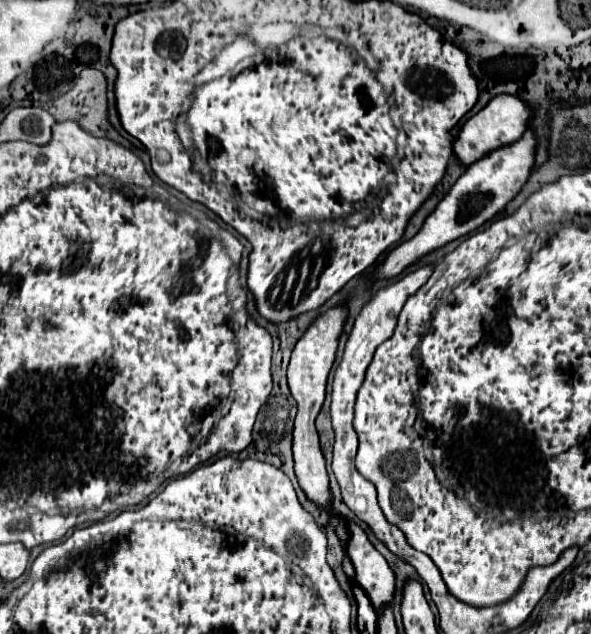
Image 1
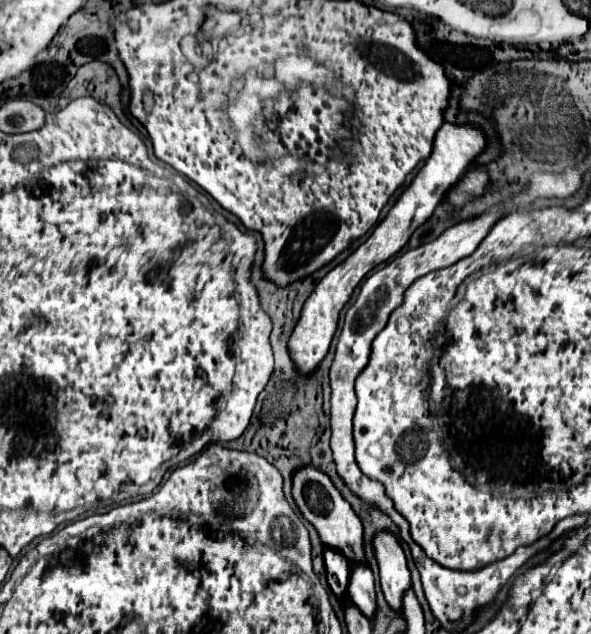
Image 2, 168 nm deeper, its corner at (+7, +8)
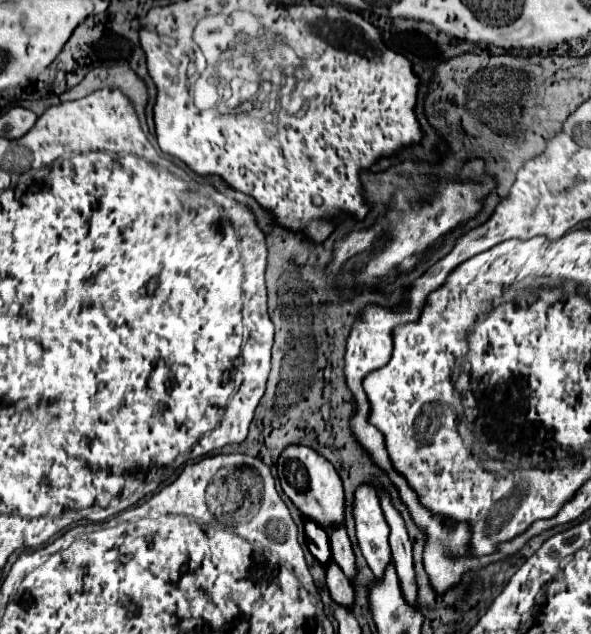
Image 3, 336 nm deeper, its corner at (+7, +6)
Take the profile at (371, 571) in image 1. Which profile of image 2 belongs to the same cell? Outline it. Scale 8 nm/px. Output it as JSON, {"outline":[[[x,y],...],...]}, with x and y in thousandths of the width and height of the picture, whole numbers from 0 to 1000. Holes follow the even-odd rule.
{"outline":[[[509,738],[496,751],[496,785],[513,808],[513,814],[533,830],[540,849],[550,861],[574,868],[591,886],[618,890],[618,861],[614,861],[614,826],[591,798],[591,792],[574,779],[560,757],[536,738]]]}

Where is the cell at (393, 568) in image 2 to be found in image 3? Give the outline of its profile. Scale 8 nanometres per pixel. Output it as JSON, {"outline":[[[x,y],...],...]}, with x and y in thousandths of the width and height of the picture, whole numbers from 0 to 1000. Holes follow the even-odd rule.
{"outline":[[[611,763],[601,773],[597,789],[597,817],[601,817],[601,845],[618,877],[624,896],[638,912],[651,902],[658,890],[658,830],[651,830],[651,814],[638,792],[638,773],[628,763]]]}

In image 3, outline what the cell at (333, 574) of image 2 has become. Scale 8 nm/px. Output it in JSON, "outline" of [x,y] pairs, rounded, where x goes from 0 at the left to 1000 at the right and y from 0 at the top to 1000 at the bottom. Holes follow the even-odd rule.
{"outline":[[[516,817],[513,820],[516,826],[516,842],[519,842],[519,864],[523,871],[550,893],[550,886],[560,883],[560,874],[557,874],[557,845],[553,839],[530,820]]]}

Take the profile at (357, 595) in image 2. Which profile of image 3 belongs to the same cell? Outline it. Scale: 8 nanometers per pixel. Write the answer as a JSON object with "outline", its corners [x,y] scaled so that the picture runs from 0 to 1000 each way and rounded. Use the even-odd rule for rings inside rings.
{"outline":[[[557,830],[557,861],[560,861],[560,880],[584,899],[587,912],[601,909],[601,874],[591,855],[591,845],[584,839],[584,830]]]}

